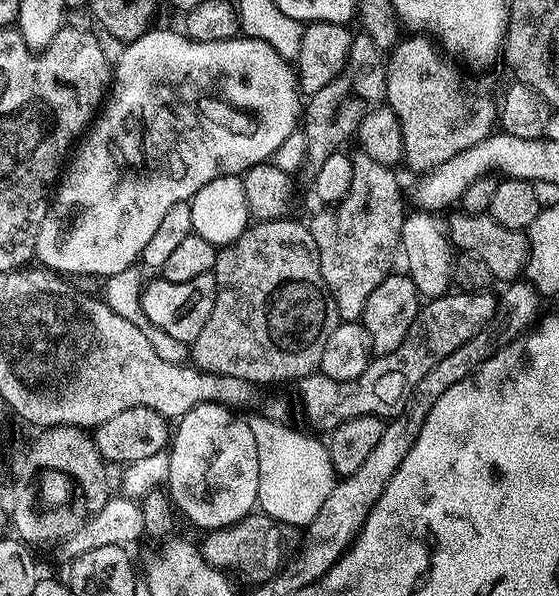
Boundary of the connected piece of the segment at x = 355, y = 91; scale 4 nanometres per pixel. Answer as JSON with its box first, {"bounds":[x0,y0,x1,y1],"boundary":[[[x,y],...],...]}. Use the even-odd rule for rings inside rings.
{"bounds":[302,34,386,170],"boundary":[[[355,34],[342,71],[321,91],[307,98],[302,111],[302,131],[308,147],[307,164],[313,170],[322,167],[330,155],[341,152],[348,136],[359,132],[360,121],[372,108],[371,105],[381,104],[386,99],[386,79],[383,52],[377,49],[369,36]],[[360,99],[368,103],[360,103]]]}

